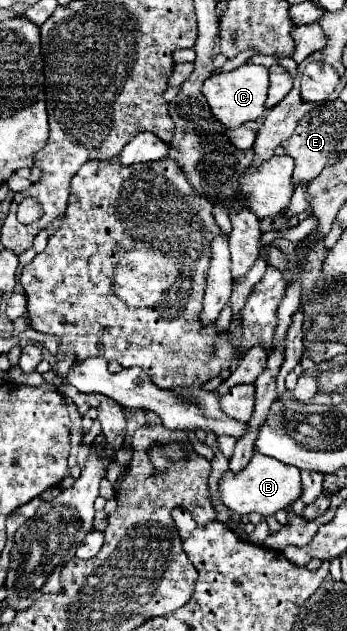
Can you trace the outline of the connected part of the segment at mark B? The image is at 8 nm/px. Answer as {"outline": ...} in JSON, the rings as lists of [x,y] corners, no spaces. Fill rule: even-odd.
{"outline":[[[254,453],[252,461],[248,463],[248,467],[244,471],[240,471],[240,475],[232,475],[232,471],[228,471],[222,481],[220,481],[220,493],[222,493],[222,501],[224,505],[232,511],[232,513],[240,513],[240,515],[248,515],[248,513],[260,513],[264,517],[274,515],[280,509],[286,509],[290,505],[294,505],[296,499],[300,499],[302,495],[302,483],[300,483],[300,469],[280,463],[278,459]]]}

